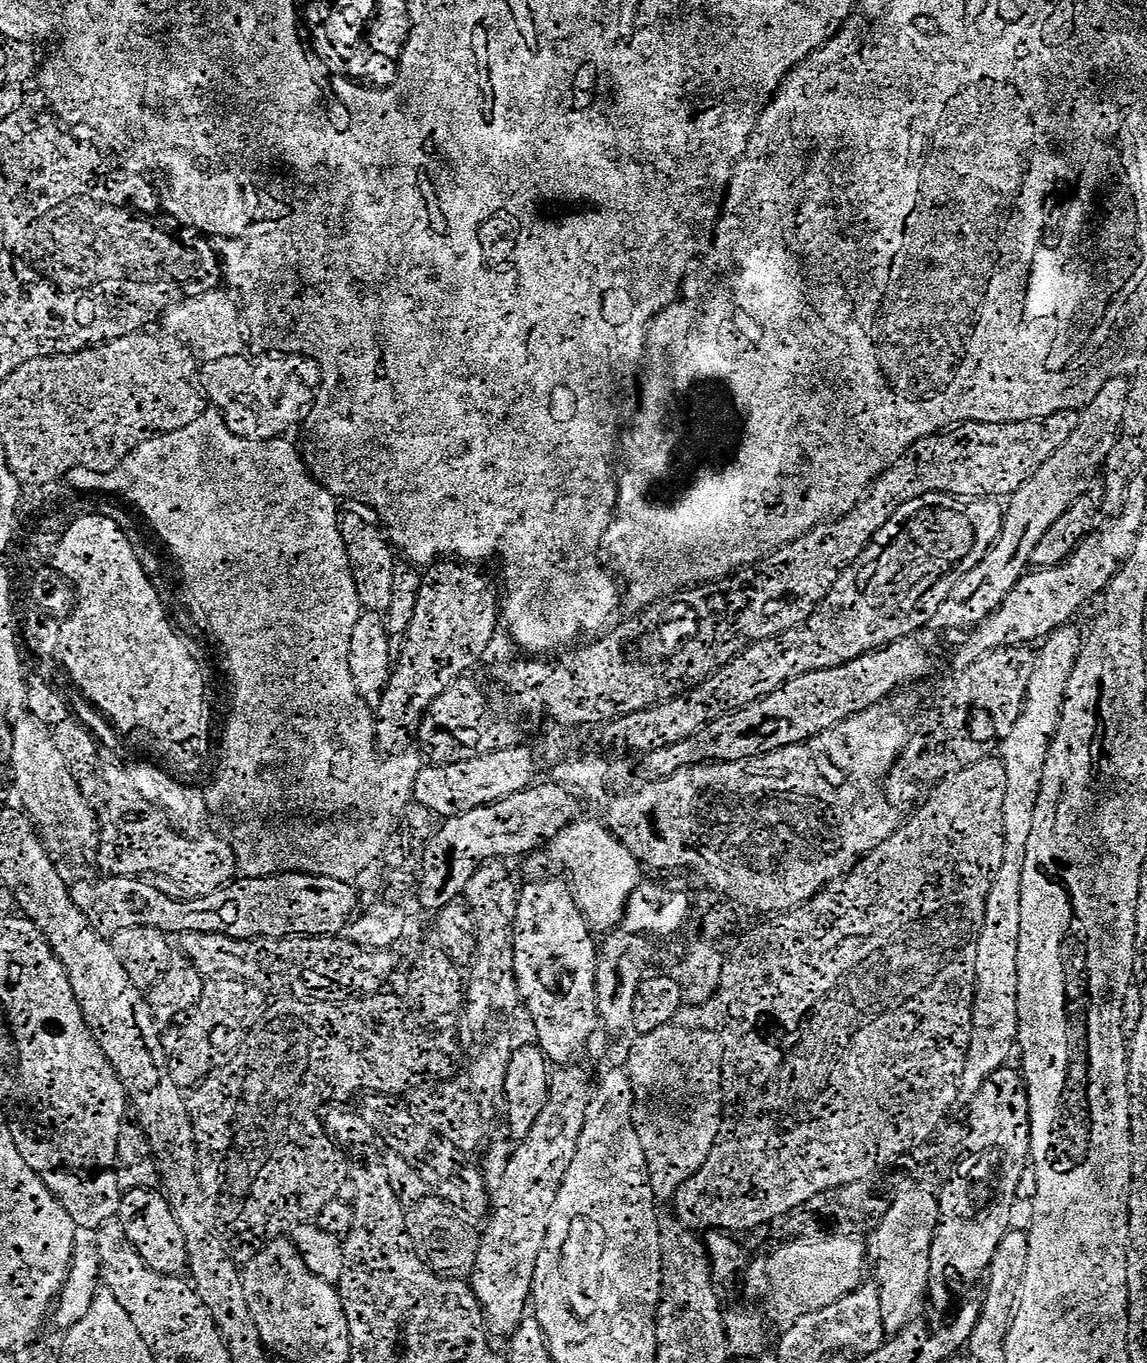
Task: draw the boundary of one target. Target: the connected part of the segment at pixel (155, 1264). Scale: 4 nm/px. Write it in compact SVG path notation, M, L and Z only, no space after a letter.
M143 1188L124 1192L120 1197L118 1223L124 1228L126 1238L130 1238L133 1250L150 1270L163 1276L180 1276L188 1268L185 1235L163 1191Z

